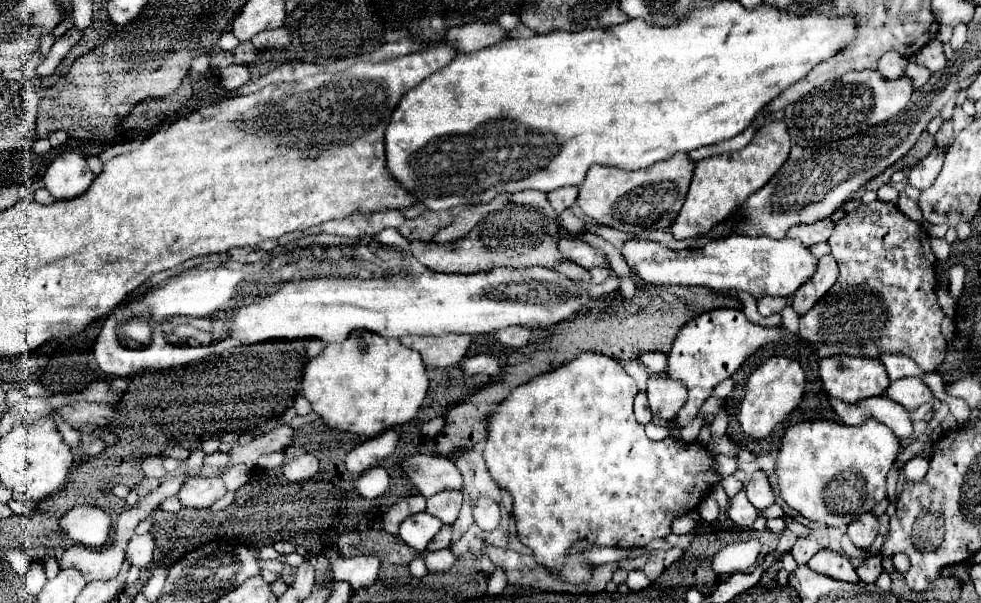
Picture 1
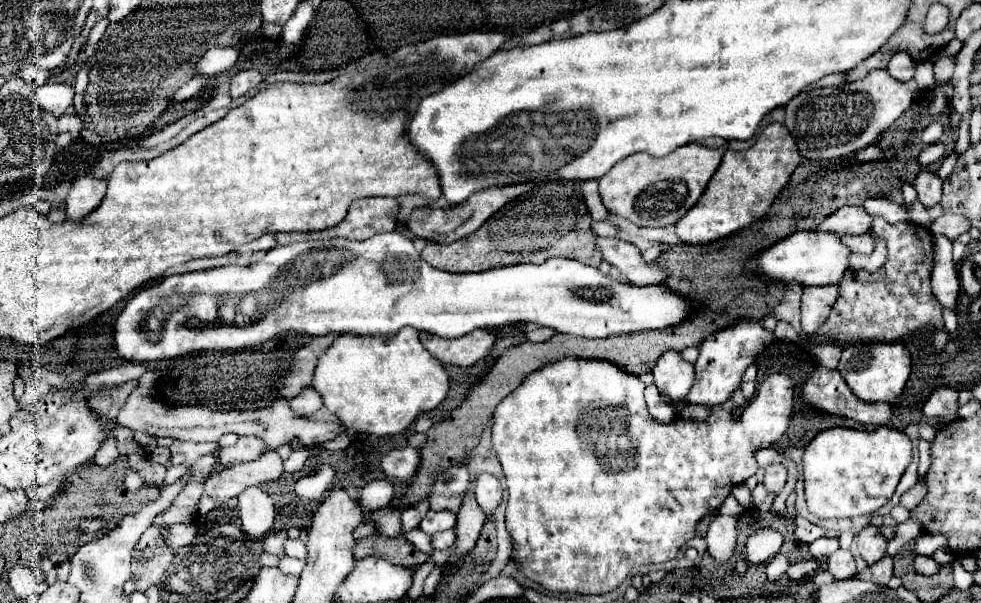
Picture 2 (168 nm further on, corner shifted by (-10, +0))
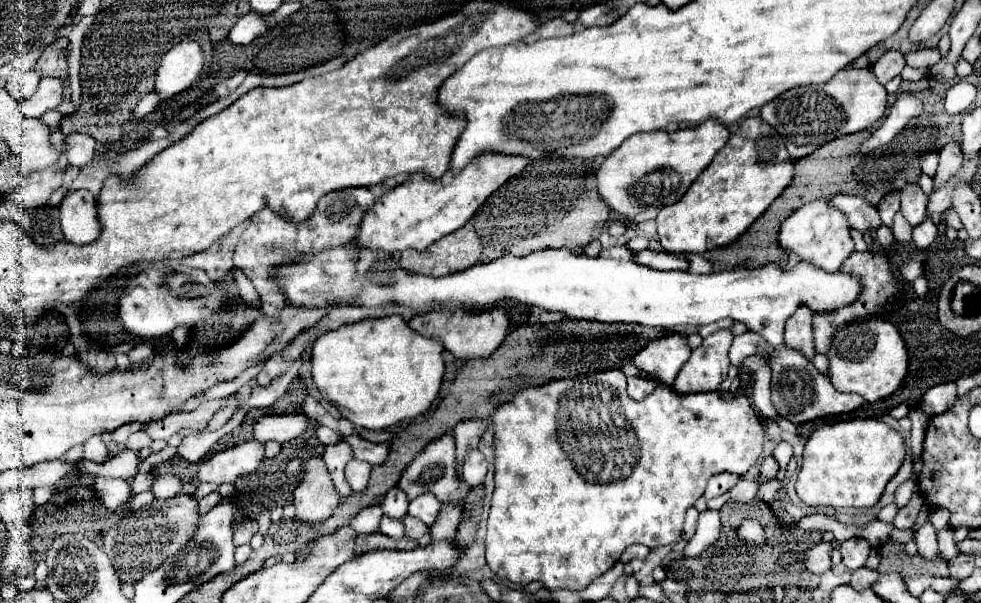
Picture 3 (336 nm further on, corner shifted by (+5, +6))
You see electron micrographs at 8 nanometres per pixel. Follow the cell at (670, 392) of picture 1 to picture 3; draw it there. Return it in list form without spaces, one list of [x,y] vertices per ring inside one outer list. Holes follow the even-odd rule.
[[[675,331],[663,339],[651,341],[641,353],[637,353],[633,365],[649,379],[673,387],[673,381],[681,371],[681,365],[685,365],[685,361],[691,355],[691,349],[687,347],[685,339],[685,335]]]

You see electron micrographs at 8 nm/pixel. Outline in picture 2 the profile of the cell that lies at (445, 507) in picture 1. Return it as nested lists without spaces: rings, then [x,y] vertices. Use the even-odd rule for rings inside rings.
[[[454,463],[436,483],[434,489],[428,495],[430,509],[432,511],[442,511],[448,509],[456,513],[460,509],[462,497],[466,493],[466,487],[470,483],[470,473],[464,463]]]

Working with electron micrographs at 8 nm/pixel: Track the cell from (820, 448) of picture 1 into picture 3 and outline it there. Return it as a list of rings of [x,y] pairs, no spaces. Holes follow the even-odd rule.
[[[855,419],[855,421],[835,423],[835,425],[821,425],[811,433],[811,437],[805,443],[803,465],[801,465],[797,483],[795,483],[795,491],[807,507],[819,507],[819,505],[835,507],[835,509],[873,507],[879,501],[887,481],[901,467],[903,459],[905,459],[903,437],[879,419]]]

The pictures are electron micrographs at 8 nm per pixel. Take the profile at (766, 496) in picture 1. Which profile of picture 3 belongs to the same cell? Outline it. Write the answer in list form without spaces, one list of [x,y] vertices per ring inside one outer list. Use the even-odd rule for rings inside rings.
[[[767,457],[767,459],[763,461],[763,465],[761,465],[761,477],[775,479],[777,471],[779,471],[779,465],[777,465],[777,461],[775,461],[773,457]]]

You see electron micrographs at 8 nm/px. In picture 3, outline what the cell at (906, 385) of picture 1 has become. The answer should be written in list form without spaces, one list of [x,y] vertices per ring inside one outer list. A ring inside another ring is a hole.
[[[943,383],[943,385],[935,385],[931,389],[925,391],[923,401],[921,401],[921,409],[923,413],[927,413],[929,417],[943,413],[945,409],[949,409],[957,399],[957,391],[955,391],[955,383]]]

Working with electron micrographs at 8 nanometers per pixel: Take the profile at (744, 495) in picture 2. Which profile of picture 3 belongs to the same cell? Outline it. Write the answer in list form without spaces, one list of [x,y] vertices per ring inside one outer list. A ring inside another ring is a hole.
[[[741,477],[741,479],[727,491],[727,495],[729,495],[731,501],[753,501],[753,499],[755,499],[755,491],[757,491],[757,485],[751,483],[749,479]]]

